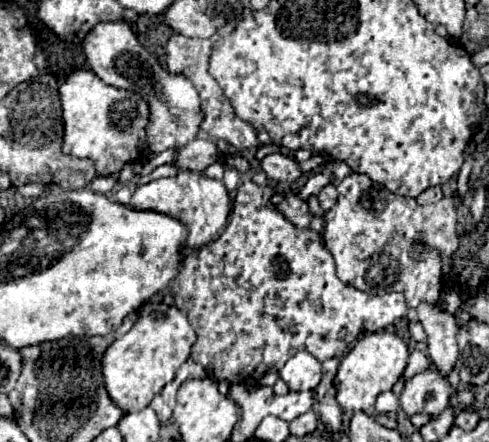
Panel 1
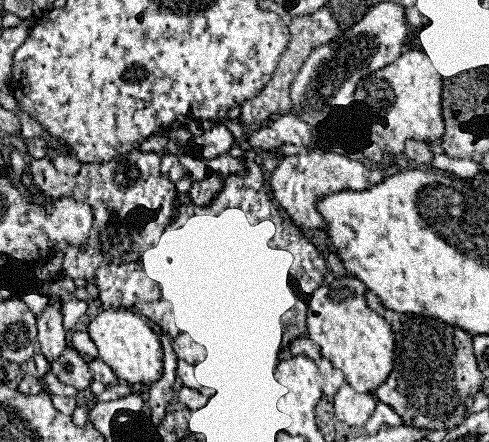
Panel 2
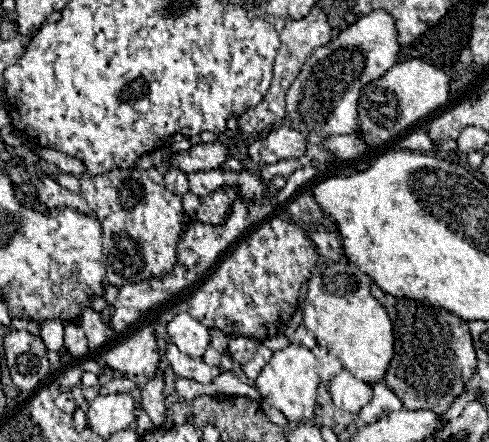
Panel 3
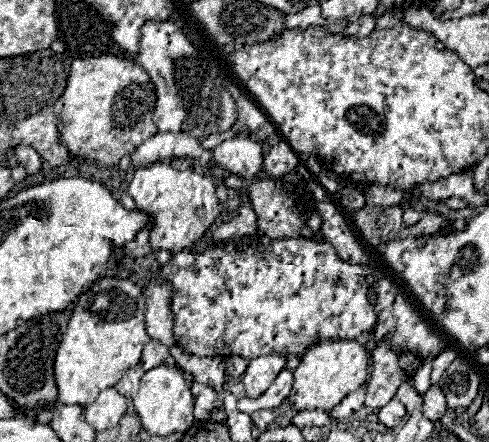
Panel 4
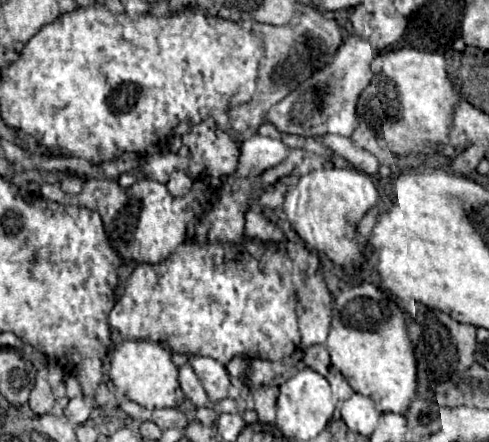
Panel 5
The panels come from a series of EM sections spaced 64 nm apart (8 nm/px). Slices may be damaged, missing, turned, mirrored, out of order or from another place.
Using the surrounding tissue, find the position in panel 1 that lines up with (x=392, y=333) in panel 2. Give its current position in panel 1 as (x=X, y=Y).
(x=103, y=354)

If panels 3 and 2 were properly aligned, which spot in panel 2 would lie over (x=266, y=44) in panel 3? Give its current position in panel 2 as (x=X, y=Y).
(x=270, y=34)

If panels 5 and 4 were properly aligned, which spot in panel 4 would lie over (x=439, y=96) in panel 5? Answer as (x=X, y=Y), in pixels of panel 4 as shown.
(x=71, y=102)

